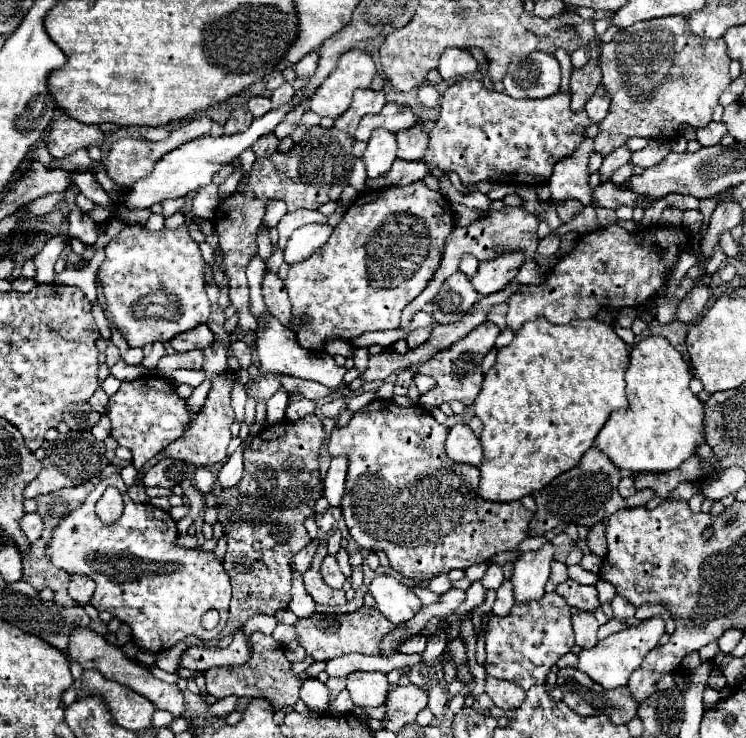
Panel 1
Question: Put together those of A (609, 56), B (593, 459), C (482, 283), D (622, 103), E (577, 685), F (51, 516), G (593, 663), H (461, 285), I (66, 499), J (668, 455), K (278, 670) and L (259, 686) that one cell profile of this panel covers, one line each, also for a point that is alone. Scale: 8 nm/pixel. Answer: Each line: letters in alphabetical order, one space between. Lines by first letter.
A D
B
C
E
F I
G
H
J
K L

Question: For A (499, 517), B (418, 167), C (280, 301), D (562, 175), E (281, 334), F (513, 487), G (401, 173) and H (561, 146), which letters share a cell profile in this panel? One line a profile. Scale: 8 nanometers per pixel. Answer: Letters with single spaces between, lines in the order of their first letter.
A
B G
C
D
E
F
H

